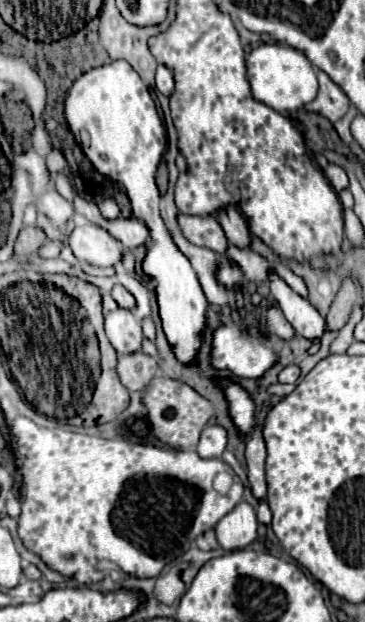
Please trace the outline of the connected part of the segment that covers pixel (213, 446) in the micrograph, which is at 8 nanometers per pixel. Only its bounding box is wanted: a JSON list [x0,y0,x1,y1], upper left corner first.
[198,425,226,459]

